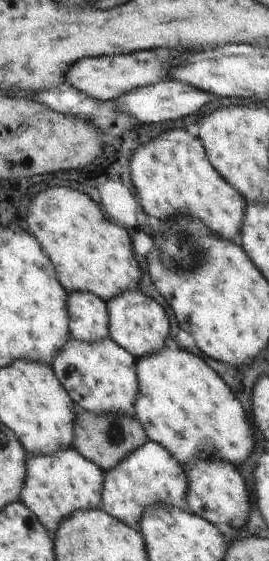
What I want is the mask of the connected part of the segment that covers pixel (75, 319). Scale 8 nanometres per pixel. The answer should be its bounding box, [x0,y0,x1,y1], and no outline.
[68,292,108,342]

